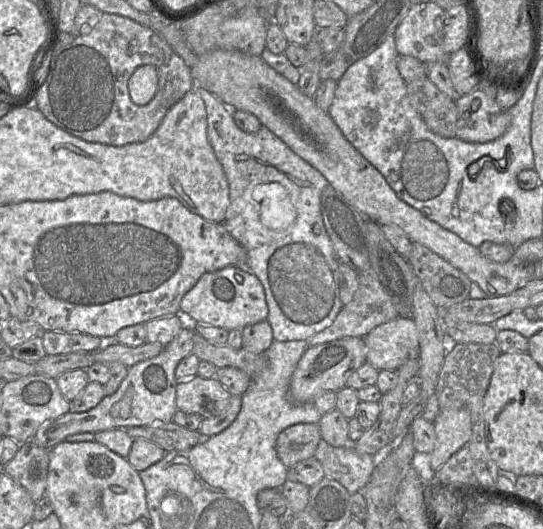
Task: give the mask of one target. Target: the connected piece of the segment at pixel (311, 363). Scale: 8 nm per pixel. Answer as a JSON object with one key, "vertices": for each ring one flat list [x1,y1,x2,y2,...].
{"vertices":[[344,338,310,346,300,359,290,380,289,397,297,403,312,402,325,391,337,392,346,386,349,377,366,363,364,338]]}

